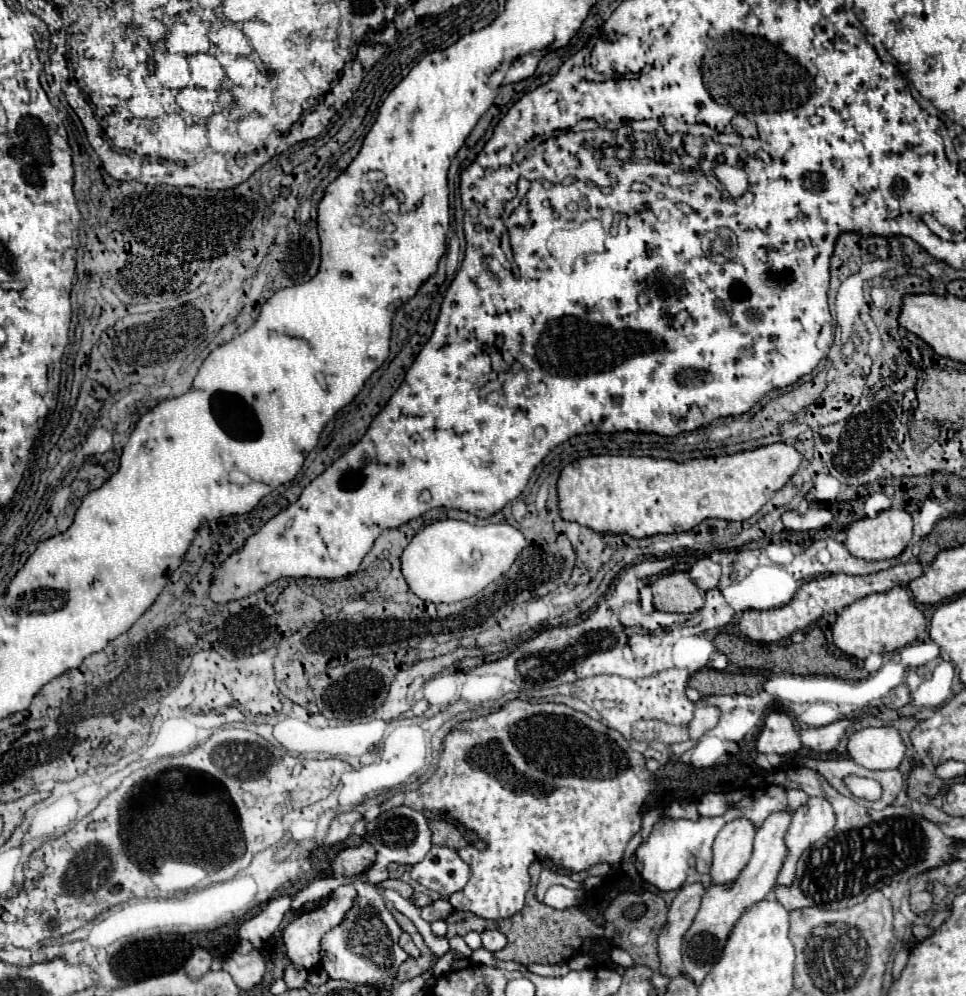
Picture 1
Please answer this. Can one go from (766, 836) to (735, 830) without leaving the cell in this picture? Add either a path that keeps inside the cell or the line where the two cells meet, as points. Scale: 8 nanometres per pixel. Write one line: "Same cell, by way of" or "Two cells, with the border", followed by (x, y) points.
Two cells, with the border (712, 881), (724, 885), (729, 885), (735, 881), (735, 878), (743, 871), (743, 868), (747, 866), (751, 859), (755, 834), (758, 829)

